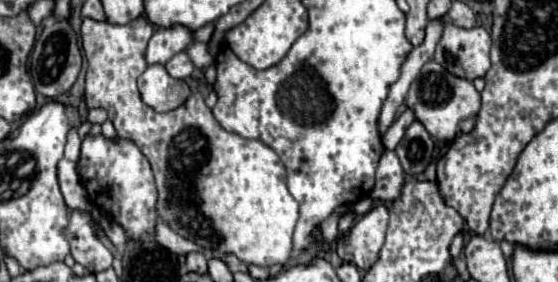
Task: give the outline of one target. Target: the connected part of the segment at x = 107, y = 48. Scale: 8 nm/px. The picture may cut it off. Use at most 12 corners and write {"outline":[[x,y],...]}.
{"outline":[[144,16],[82,18],[84,100],[148,158],[156,214],[244,264],[286,264],[298,202],[200,92],[138,94]]}

